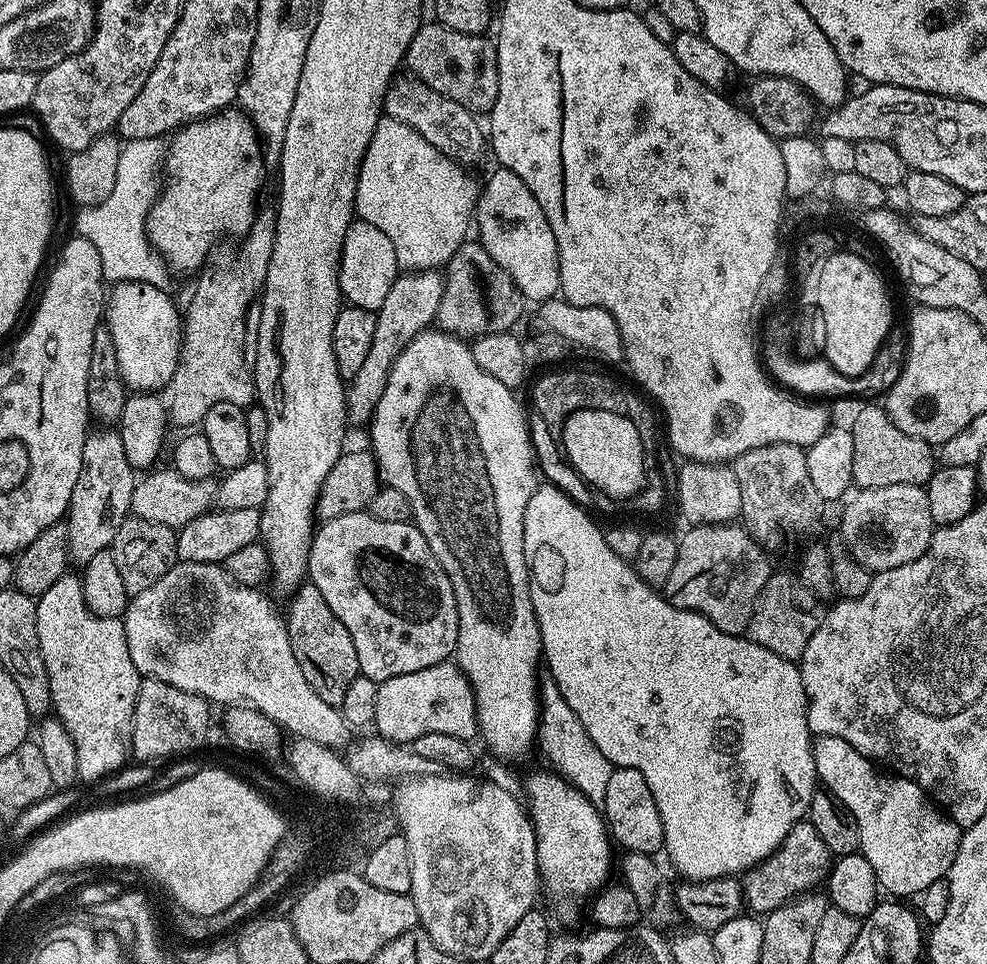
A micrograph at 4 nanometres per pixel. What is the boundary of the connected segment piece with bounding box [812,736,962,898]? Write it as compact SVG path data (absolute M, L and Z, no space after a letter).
M815 737L812 741L812 753L819 783L833 792L846 806L846 810L850 810L850 814L854 814L854 822L858 822L860 851L866 862L874 866L876 881L889 897L915 898L922 890L926 890L926 886L930 886L930 882L947 877L954 862L954 854L958 854L962 830L933 803L927 792L923 792L914 781L905 776L881 770L862 754L858 754L858 750L850 746L850 742L842 742L842 738Z

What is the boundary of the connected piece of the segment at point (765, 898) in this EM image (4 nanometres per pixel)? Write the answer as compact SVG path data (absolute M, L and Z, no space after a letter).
M807 818L799 820L788 831L784 841L774 854L770 854L755 868L749 868L742 876L742 891L747 911L752 914L767 914L779 904L787 904L797 896L805 895L823 881L834 863L831 850L822 842L818 830Z

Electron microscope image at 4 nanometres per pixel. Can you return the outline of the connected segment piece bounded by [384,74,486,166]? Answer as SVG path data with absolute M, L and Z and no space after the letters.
M400 74L393 79L392 85L384 99L384 116L410 126L434 146L446 158L461 166L476 164L486 156L486 132L478 121L477 113L466 110L466 106L458 106L454 98L446 98L436 90L430 90L415 76Z

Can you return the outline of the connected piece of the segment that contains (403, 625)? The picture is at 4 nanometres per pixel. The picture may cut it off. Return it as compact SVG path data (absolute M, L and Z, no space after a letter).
M366 510L342 514L342 518L330 518L323 521L312 534L312 545L308 555L307 579L314 586L318 586L322 598L326 598L330 610L334 610L335 616L338 617L338 622L342 622L342 626L346 626L346 630L350 630L354 650L358 653L358 666L360 667L361 676L377 682L386 678L398 678L398 674L414 674L414 670L426 670L426 666L443 664L455 653L456 643L458 642L458 602L454 598L454 586L450 582L446 570L442 570L438 558L434 558L426 538L416 529L415 523L382 522Z

